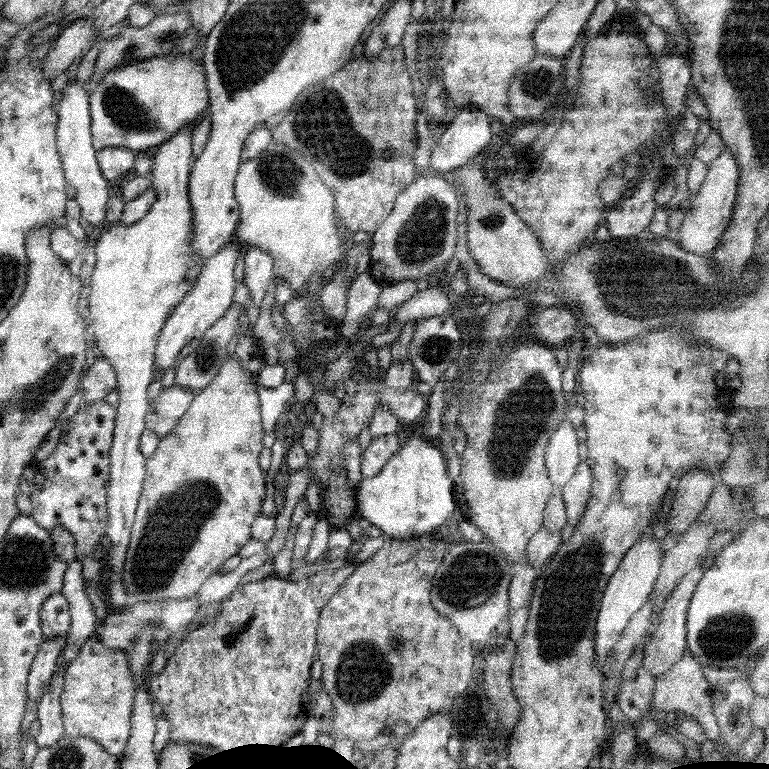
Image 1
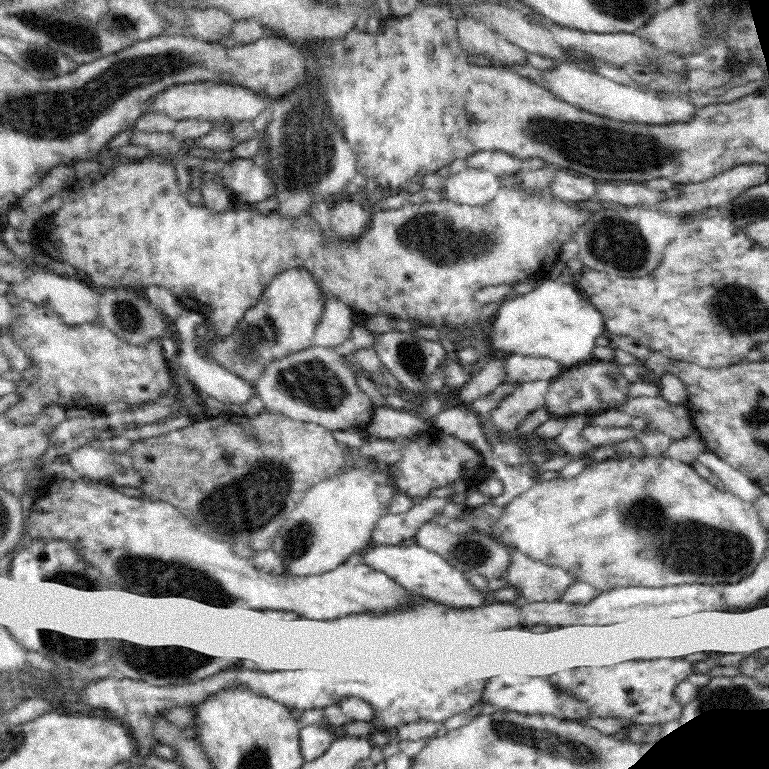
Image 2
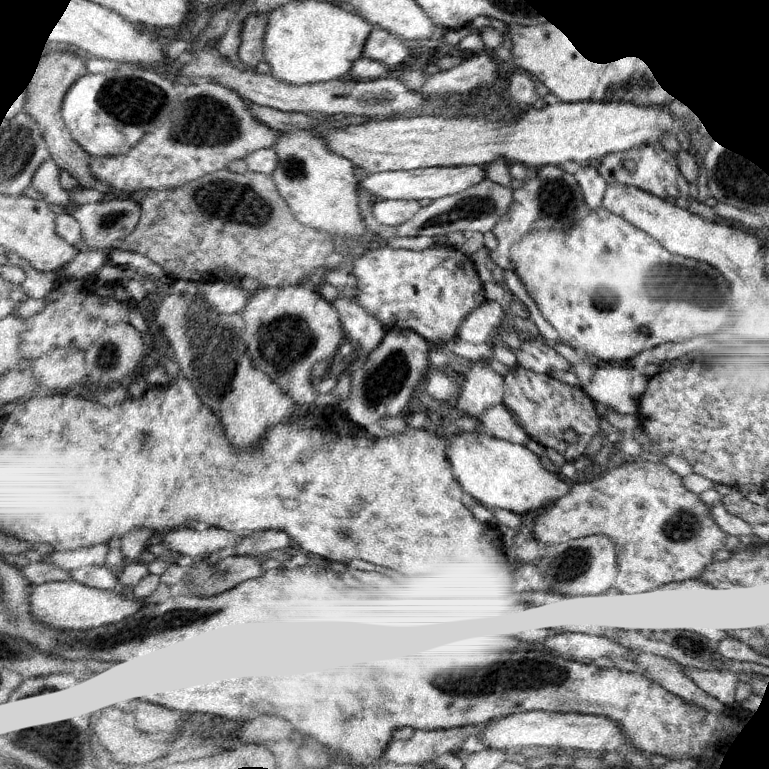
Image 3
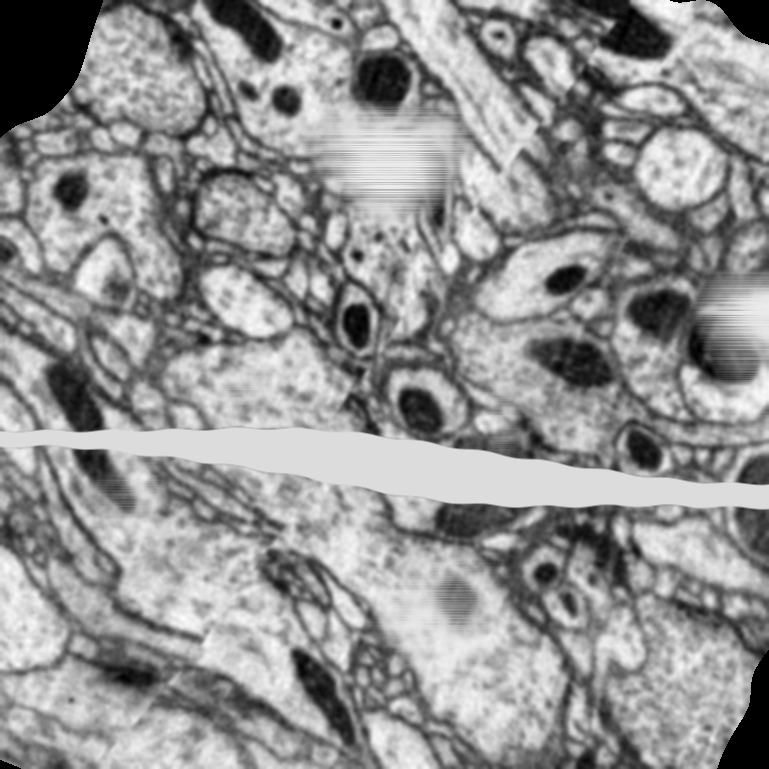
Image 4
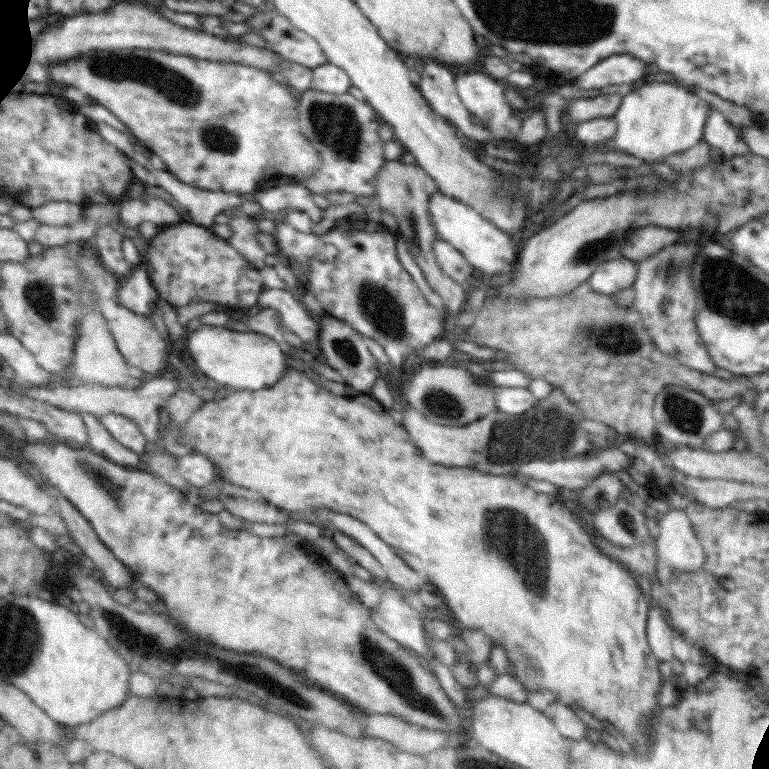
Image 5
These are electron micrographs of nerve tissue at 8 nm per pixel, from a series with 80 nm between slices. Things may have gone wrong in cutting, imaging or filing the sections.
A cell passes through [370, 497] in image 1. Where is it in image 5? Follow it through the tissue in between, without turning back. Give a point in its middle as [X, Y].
[251, 359]

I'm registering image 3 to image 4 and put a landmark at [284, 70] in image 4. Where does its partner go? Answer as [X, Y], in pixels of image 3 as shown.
[632, 281]

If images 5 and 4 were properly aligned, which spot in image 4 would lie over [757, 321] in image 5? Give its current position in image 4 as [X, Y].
[733, 376]

